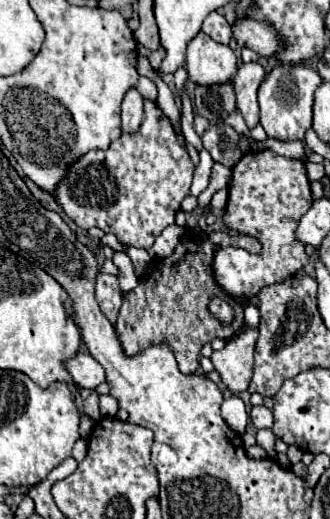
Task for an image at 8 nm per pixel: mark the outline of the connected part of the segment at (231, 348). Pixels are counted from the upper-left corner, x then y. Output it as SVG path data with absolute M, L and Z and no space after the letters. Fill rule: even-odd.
M256 327L246 329L234 339L230 339L224 349L214 351L210 357L218 375L234 393L242 393L250 385L252 355L254 355L258 337L260 337L260 331L256 331Z

